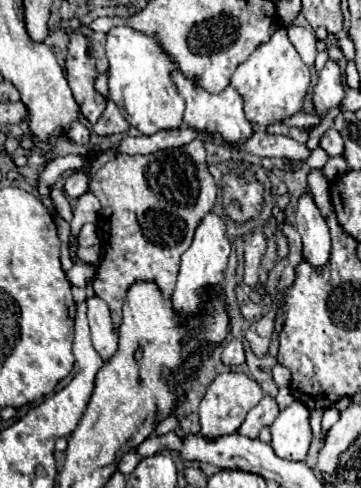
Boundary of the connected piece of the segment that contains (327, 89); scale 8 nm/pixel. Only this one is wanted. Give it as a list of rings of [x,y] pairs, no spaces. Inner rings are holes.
[[[328,60],[326,66],[322,68],[318,82],[312,92],[312,104],[314,104],[314,116],[320,120],[326,118],[330,108],[336,108],[344,98],[344,86],[342,86],[342,74],[340,68]]]

